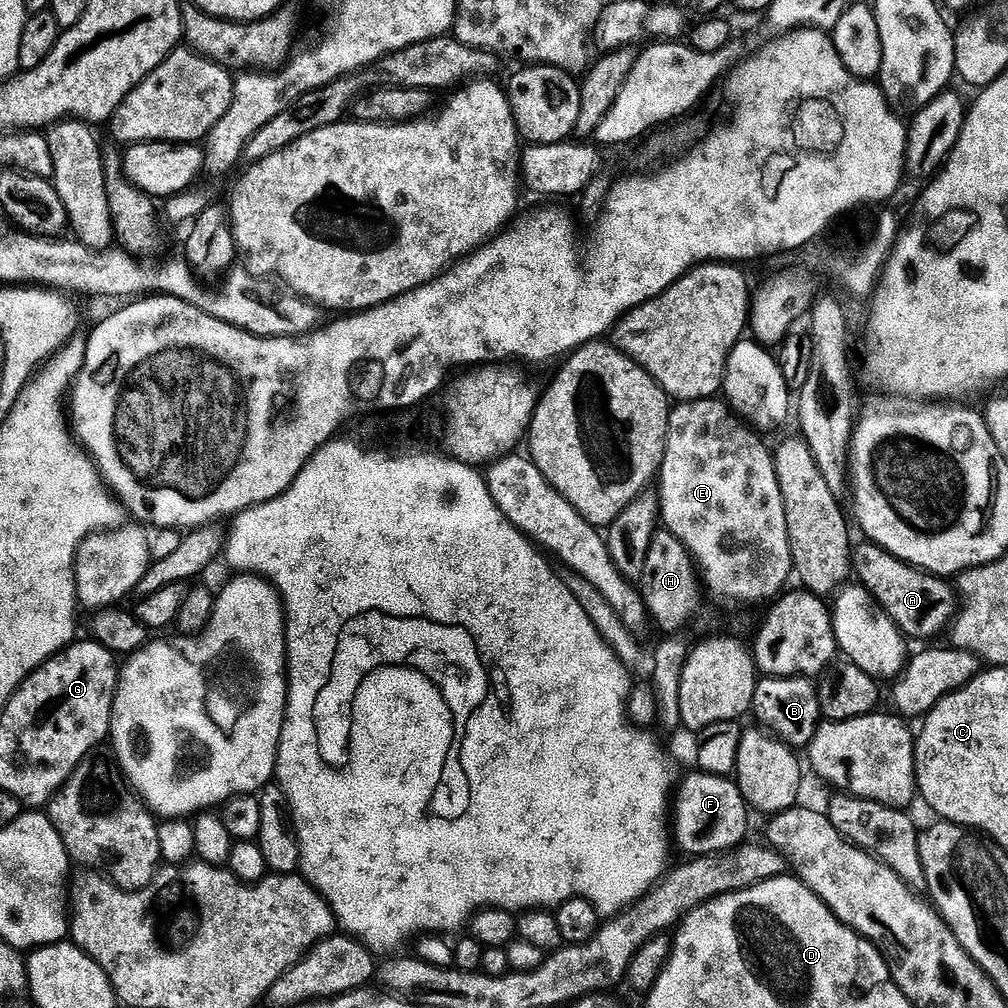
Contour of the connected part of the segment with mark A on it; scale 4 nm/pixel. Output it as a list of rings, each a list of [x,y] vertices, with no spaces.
[[[871,542],[857,543],[852,553],[855,579],[868,591],[875,603],[887,612],[893,625],[905,637],[928,640],[947,629],[958,615],[958,592],[943,576],[933,576],[923,568],[915,568]]]

